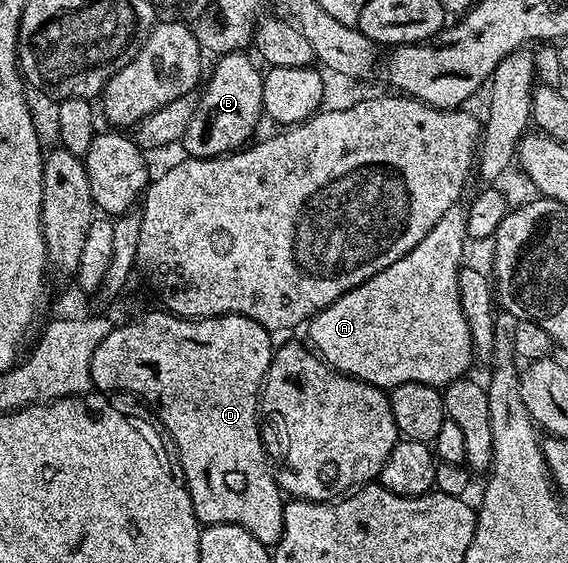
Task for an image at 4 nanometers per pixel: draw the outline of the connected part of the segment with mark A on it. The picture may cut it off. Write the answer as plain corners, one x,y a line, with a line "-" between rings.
457,204
448,209
446,216
442,216
442,220
438,220
438,224
434,224
434,228
430,228
430,232
426,232
426,236
422,236
418,245
410,248
402,260
394,260
390,268
382,268
382,272
370,276
370,280
358,284
358,288
346,292
334,300
334,304
308,319
306,331
311,349
333,370
381,388
407,382
443,388
465,377
471,371
468,369
474,359
472,333
460,303
460,268
465,261
467,228
468,206

